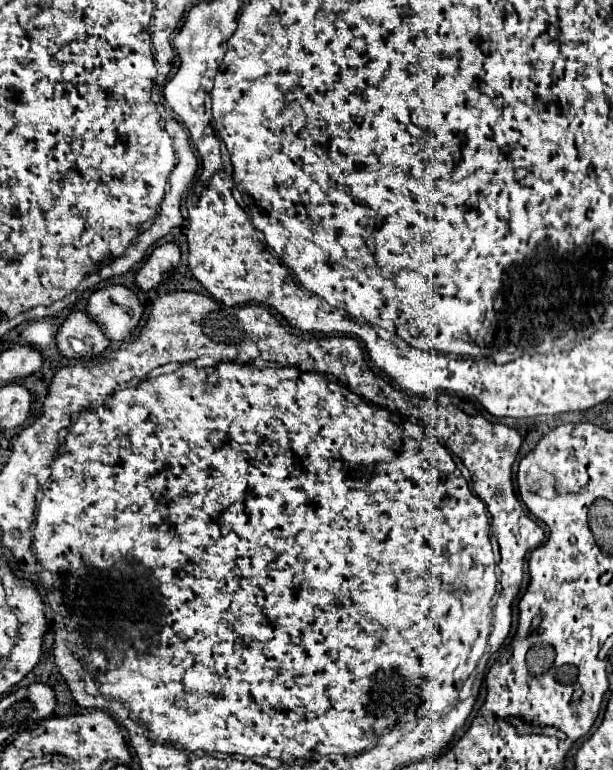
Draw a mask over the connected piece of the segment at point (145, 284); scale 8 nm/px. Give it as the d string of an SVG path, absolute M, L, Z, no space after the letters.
M164 243L156 247L136 275L138 289L142 291L154 289L162 281L162 275L176 269L178 263L180 263L180 249L176 243Z

